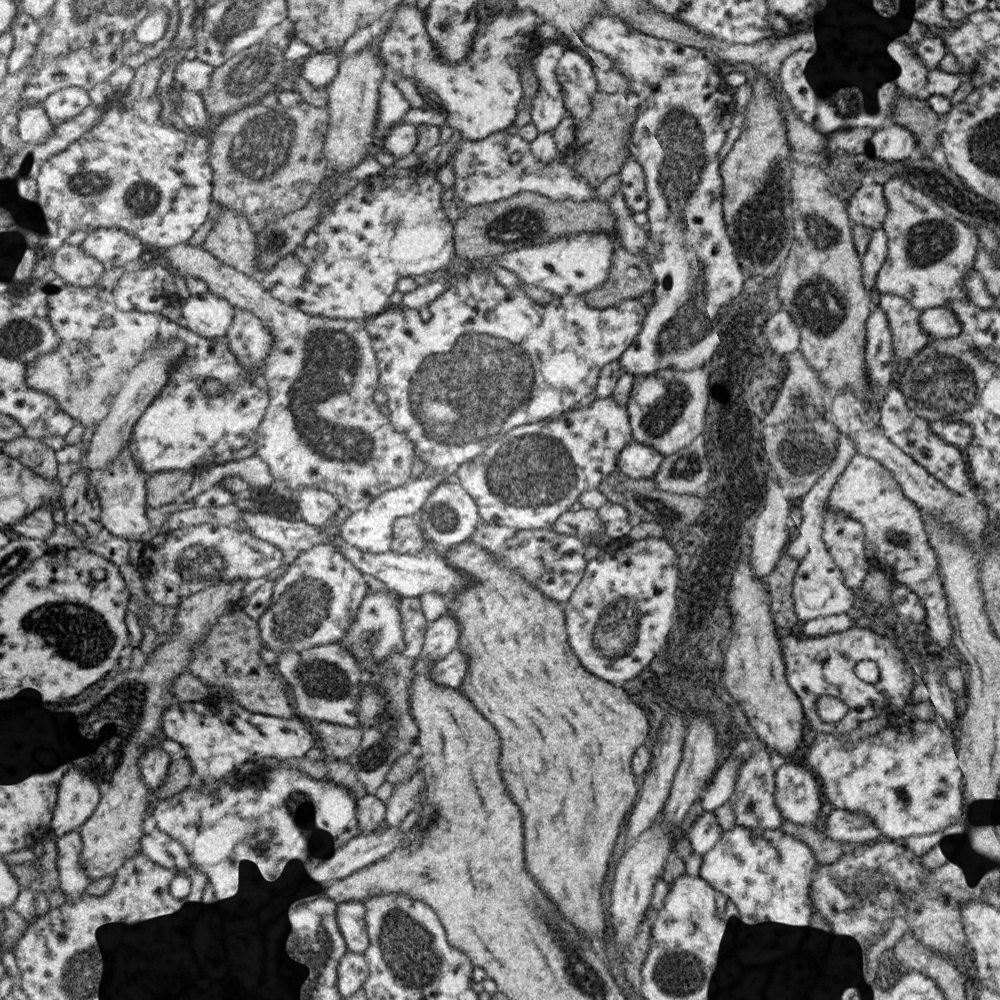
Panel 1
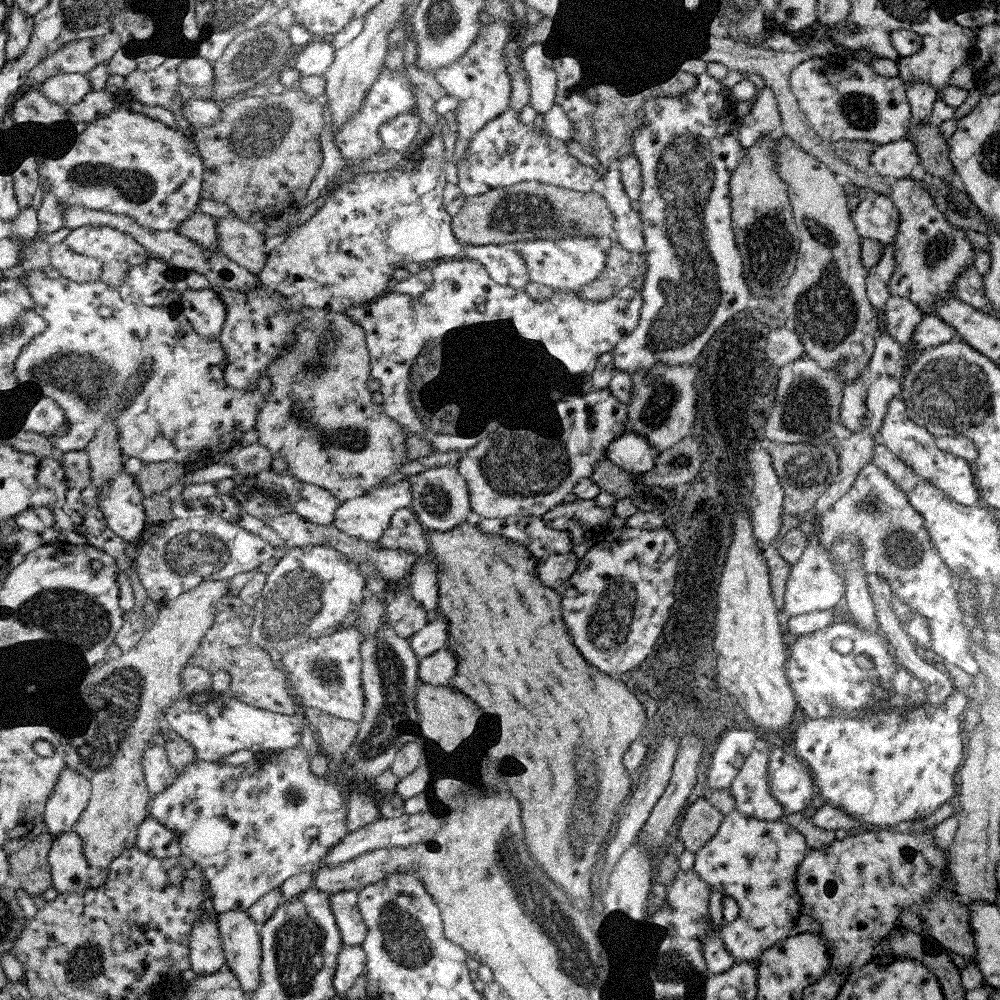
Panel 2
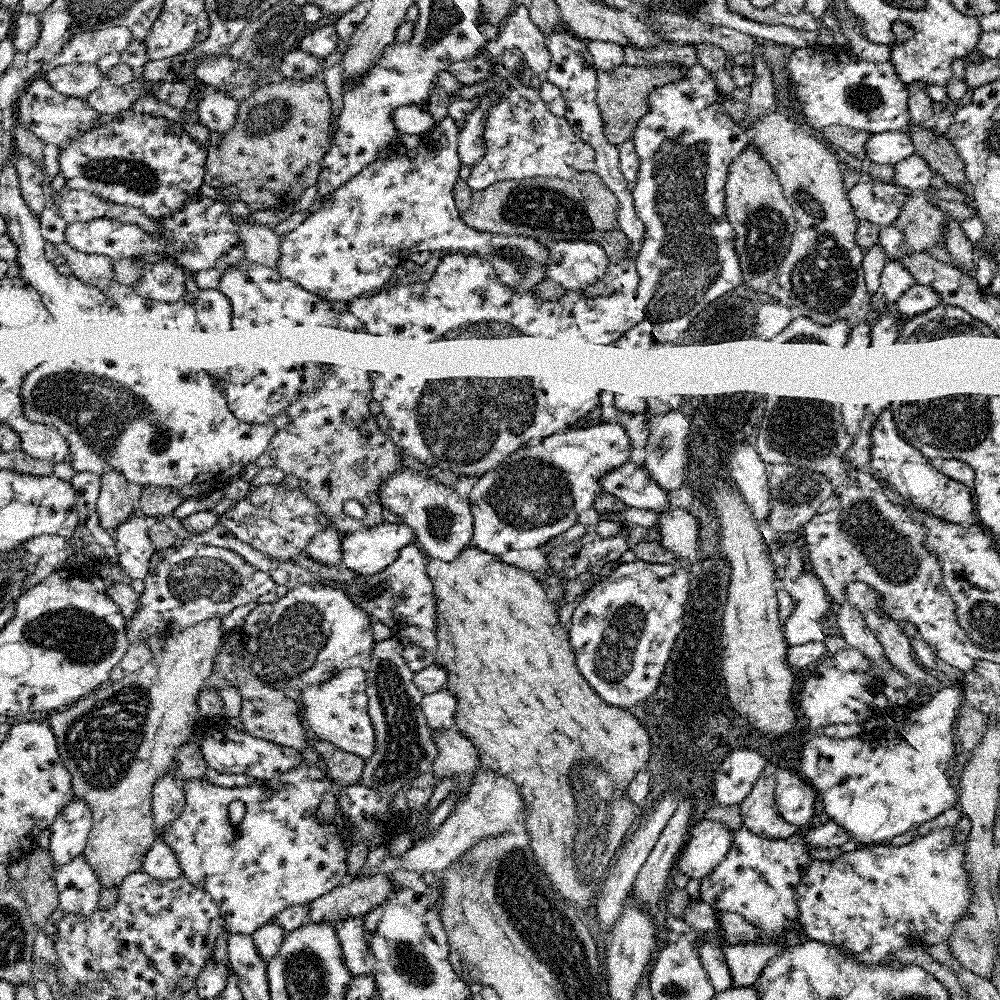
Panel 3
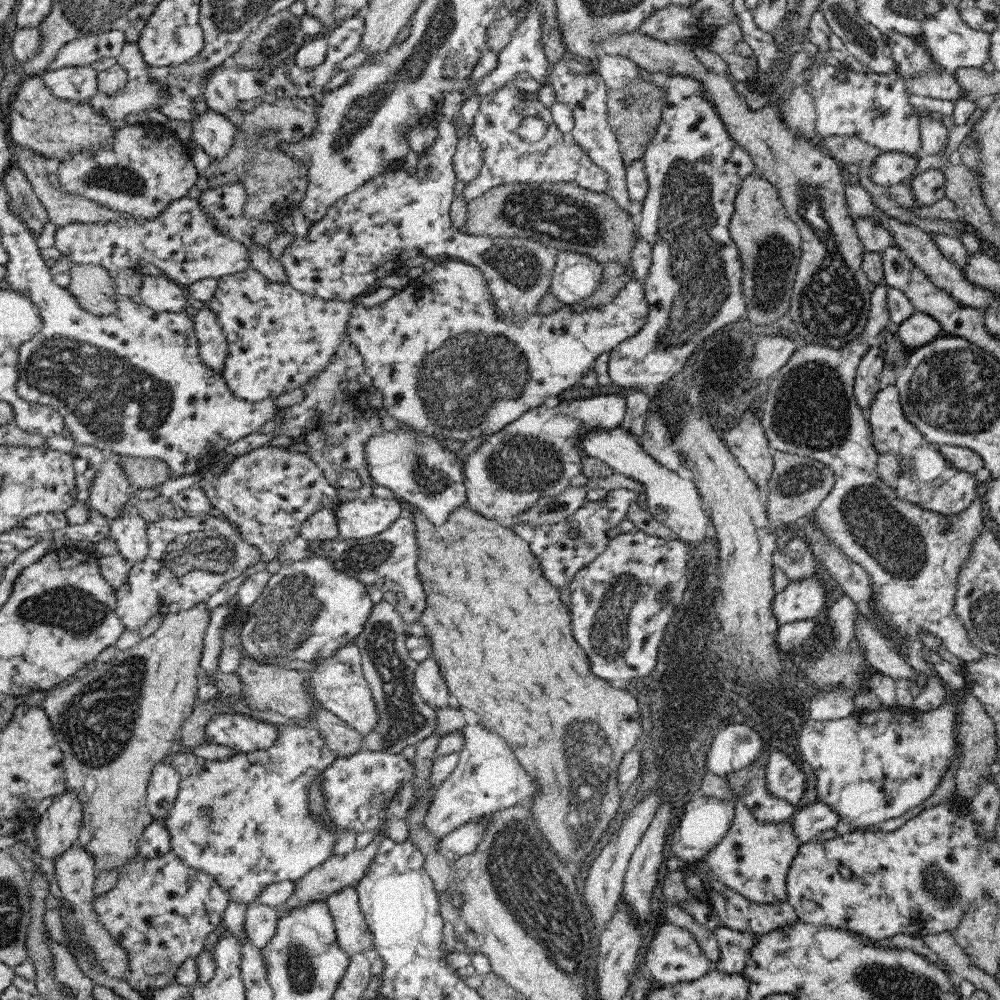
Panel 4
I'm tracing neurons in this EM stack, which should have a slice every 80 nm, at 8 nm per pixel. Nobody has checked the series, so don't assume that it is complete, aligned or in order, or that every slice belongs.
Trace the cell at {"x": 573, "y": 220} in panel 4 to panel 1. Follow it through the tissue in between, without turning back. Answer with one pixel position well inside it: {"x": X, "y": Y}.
{"x": 530, "y": 219}

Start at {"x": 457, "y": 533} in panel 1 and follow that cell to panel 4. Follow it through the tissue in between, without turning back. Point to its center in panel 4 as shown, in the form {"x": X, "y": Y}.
{"x": 413, "y": 464}

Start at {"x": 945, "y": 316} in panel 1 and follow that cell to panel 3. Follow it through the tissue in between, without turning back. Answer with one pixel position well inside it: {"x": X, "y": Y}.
{"x": 919, "y": 298}

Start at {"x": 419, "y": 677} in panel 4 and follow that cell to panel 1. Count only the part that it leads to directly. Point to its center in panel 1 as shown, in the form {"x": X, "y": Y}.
{"x": 452, "y": 671}

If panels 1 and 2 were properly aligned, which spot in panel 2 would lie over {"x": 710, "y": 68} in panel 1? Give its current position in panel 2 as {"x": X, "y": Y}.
{"x": 715, "y": 78}

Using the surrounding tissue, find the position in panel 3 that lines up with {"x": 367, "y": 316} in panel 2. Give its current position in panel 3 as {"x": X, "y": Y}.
{"x": 374, "y": 309}

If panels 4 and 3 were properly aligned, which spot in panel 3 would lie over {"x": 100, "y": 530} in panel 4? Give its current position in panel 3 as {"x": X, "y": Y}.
{"x": 106, "y": 554}

